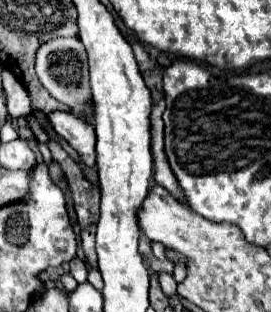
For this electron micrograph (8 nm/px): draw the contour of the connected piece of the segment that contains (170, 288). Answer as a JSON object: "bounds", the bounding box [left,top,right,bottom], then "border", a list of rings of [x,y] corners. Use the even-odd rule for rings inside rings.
{"bounds":[158,273,177,295],"border":[[[161,273],[158,276],[158,280],[162,291],[165,291],[165,295],[175,295],[177,293],[177,283],[175,282],[172,274]]]}

